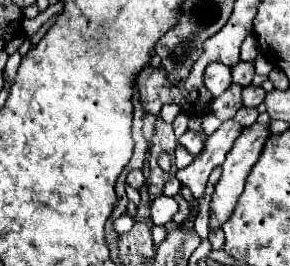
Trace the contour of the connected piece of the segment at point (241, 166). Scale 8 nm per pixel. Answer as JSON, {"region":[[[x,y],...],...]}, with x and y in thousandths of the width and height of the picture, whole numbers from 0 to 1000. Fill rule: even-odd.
{"region":[[[876,459],[869,474],[848,474],[834,489],[834,511],[807,534],[807,556],[786,571],[779,586],[779,609],[766,617],[766,669],[759,684],[745,692],[738,707],[738,737],[731,737],[731,767],[724,767],[724,789],[731,789],[731,812],[724,812],[724,857],[759,857],[800,805],[814,759],[821,759],[821,737],[834,729],[834,707],[841,707],[841,684],[848,684],[848,662],[862,654],[869,624],[883,617],[903,556],[910,556],[910,534],[924,526],[931,511],[931,459],[917,466],[897,466],[897,459]]]}

